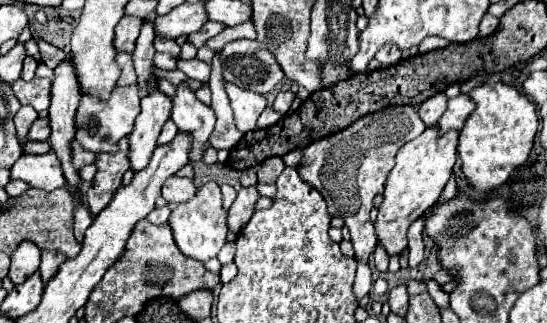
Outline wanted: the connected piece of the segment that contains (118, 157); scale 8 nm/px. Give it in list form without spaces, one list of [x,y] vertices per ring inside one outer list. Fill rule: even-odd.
[[[123,138],[119,142],[119,150],[115,154],[99,154],[95,166],[97,176],[87,190],[87,206],[91,216],[97,216],[113,198],[123,182],[123,174],[129,170],[129,142]]]

